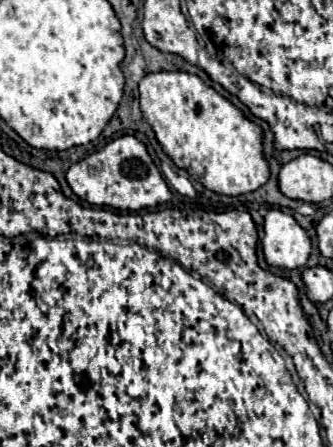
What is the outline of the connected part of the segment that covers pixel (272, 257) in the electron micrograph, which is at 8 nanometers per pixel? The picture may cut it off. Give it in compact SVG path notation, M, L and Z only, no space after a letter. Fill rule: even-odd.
M269 209L263 223L263 257L269 267L297 269L307 263L311 253L311 239L303 227L283 211Z

